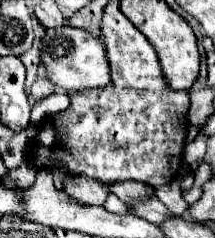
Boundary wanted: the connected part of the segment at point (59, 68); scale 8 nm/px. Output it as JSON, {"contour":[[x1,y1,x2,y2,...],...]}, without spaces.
{"contour":[[62,25,62,27,54,27,46,31,46,37,42,39,40,59,46,67,48,81,64,89,66,93,84,91,92,87,104,87,104,83,108,83,110,79,108,59,104,55,104,43,92,37,90,33,82,29,74,29,70,25]]}

